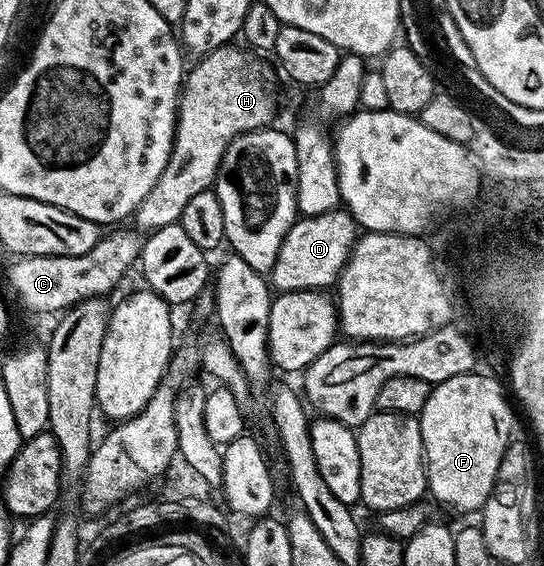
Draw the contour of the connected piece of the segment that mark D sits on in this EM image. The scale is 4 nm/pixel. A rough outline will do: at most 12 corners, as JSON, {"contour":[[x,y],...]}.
{"contour":[[345,209],[295,219],[268,273],[281,293],[333,288],[360,228]]}

